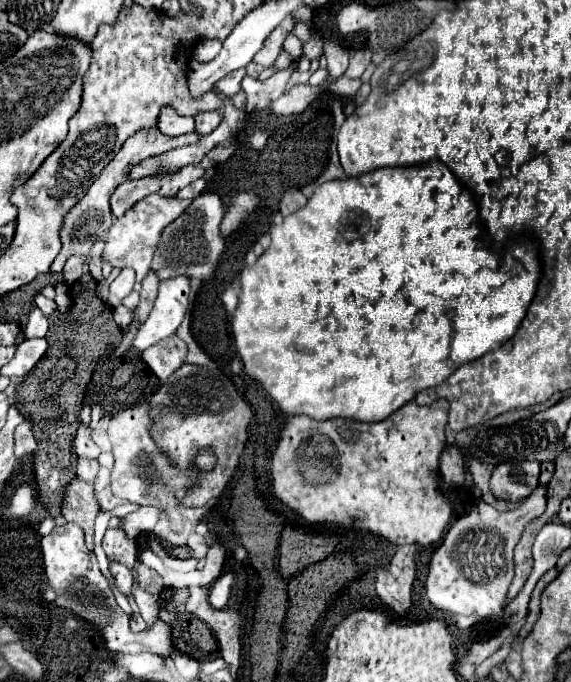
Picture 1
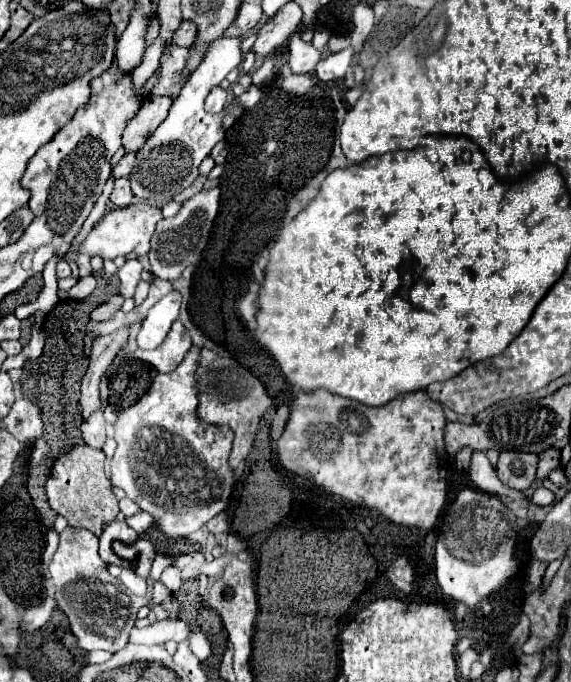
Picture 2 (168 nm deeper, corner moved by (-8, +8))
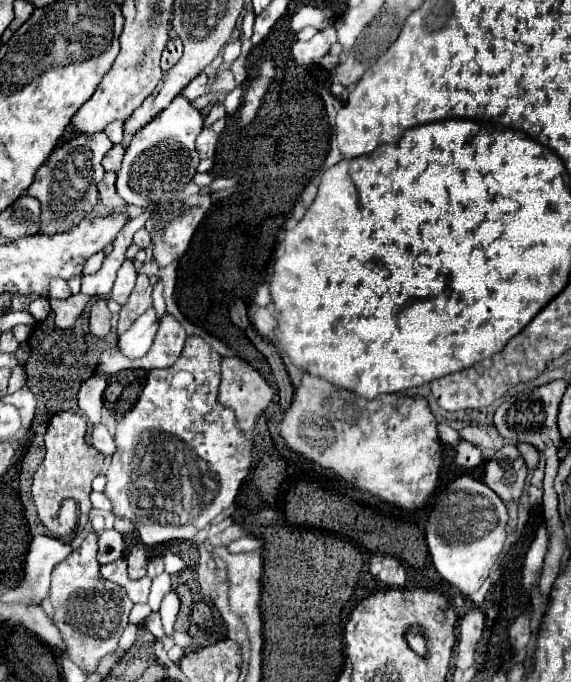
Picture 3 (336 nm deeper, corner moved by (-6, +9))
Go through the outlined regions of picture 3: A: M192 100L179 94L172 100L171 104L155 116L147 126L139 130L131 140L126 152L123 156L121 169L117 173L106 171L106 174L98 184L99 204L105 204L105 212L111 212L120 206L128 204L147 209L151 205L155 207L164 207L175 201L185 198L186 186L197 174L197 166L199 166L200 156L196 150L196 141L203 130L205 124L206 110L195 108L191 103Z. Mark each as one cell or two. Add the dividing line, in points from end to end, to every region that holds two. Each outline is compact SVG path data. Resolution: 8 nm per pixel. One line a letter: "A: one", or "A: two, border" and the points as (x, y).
A: two, border (117, 173), (115, 181), (116, 192), (126, 204)

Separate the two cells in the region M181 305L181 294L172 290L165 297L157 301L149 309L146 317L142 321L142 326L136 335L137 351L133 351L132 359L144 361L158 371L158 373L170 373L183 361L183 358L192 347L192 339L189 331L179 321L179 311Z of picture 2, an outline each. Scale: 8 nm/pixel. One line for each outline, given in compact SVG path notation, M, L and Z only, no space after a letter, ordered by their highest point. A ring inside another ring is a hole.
M172 290L149 309L136 335L140 351L153 350L161 345L170 327L179 318L181 294Z
M174 321L165 340L159 347L148 351L133 351L132 359L144 361L158 371L170 373L183 361L183 358L192 347L189 331L179 321Z

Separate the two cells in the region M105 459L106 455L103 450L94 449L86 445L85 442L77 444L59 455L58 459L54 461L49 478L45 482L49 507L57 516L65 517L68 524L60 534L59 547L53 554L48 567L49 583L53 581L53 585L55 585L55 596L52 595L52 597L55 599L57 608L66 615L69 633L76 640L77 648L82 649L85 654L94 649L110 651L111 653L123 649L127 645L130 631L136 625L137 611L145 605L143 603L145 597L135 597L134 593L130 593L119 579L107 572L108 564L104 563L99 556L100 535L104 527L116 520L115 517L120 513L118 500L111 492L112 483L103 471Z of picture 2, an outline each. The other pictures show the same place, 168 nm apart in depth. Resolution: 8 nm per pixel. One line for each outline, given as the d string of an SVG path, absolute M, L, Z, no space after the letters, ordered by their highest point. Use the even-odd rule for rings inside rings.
M85 442L77 444L59 455L45 482L47 502L51 510L57 516L65 517L68 526L88 529L98 536L102 534L107 524L116 520L115 517L120 513L118 500L111 492L112 483L103 471L105 459L103 450L94 449Z
M67 526L60 534L59 547L52 556L52 561L49 564L49 583L53 581L55 585L56 606L66 615L68 620L70 634L76 640L76 646L82 649L85 654L89 651L103 650L115 653L123 649L127 645L127 640L130 637L130 631L136 625L137 611L144 607L143 599L145 597L135 597L134 593L130 593L119 579L111 576L107 572L108 564L104 563L99 556L100 536L95 535L88 529L76 529Z

